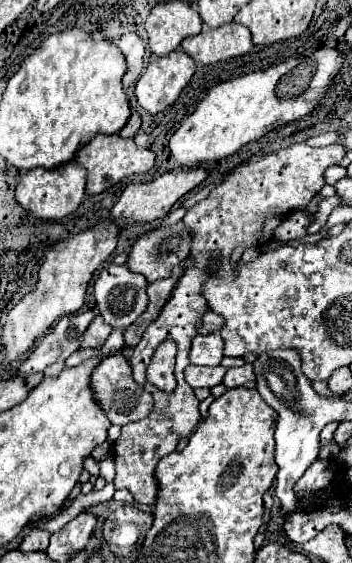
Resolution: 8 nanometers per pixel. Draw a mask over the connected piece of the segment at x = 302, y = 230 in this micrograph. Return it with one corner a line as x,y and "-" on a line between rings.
306,209
304,211
294,211
276,229
274,239
276,241
286,241
286,243
304,239
308,235
308,227
310,227
310,215
308,215
308,211

